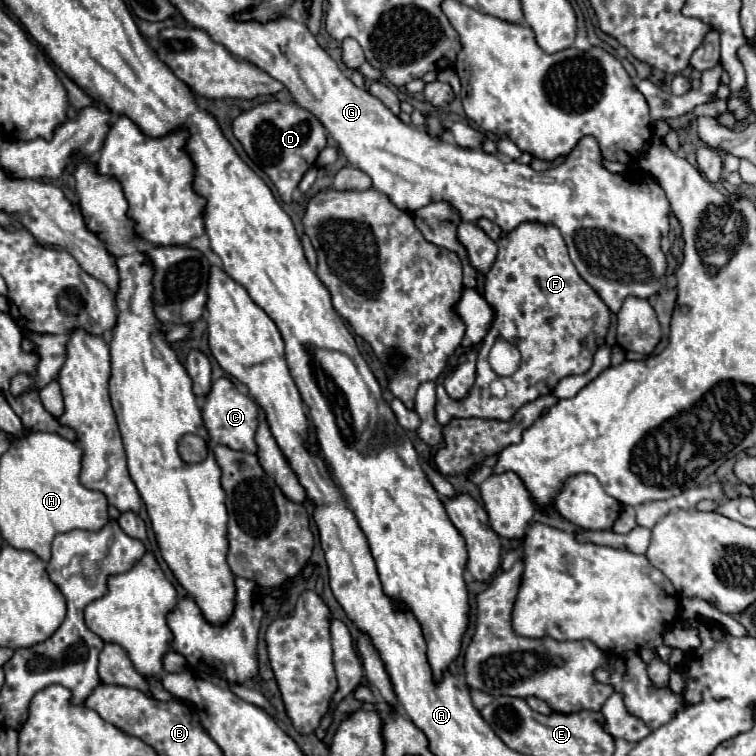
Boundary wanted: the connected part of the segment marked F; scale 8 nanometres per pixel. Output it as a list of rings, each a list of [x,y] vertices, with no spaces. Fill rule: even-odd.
[[[525,222],[503,234],[497,246],[499,252],[485,276],[483,288],[485,300],[495,308],[495,320],[477,354],[477,380],[461,400],[451,400],[445,388],[437,386],[437,420],[441,424],[447,424],[451,416],[511,420],[523,404],[551,394],[561,378],[585,374],[591,368],[593,354],[605,342],[611,312],[569,260],[559,228]],[[497,338],[511,342],[521,352],[521,366],[513,376],[501,378],[491,372],[487,354]],[[493,380],[505,386],[503,398],[491,394],[489,384]]]

